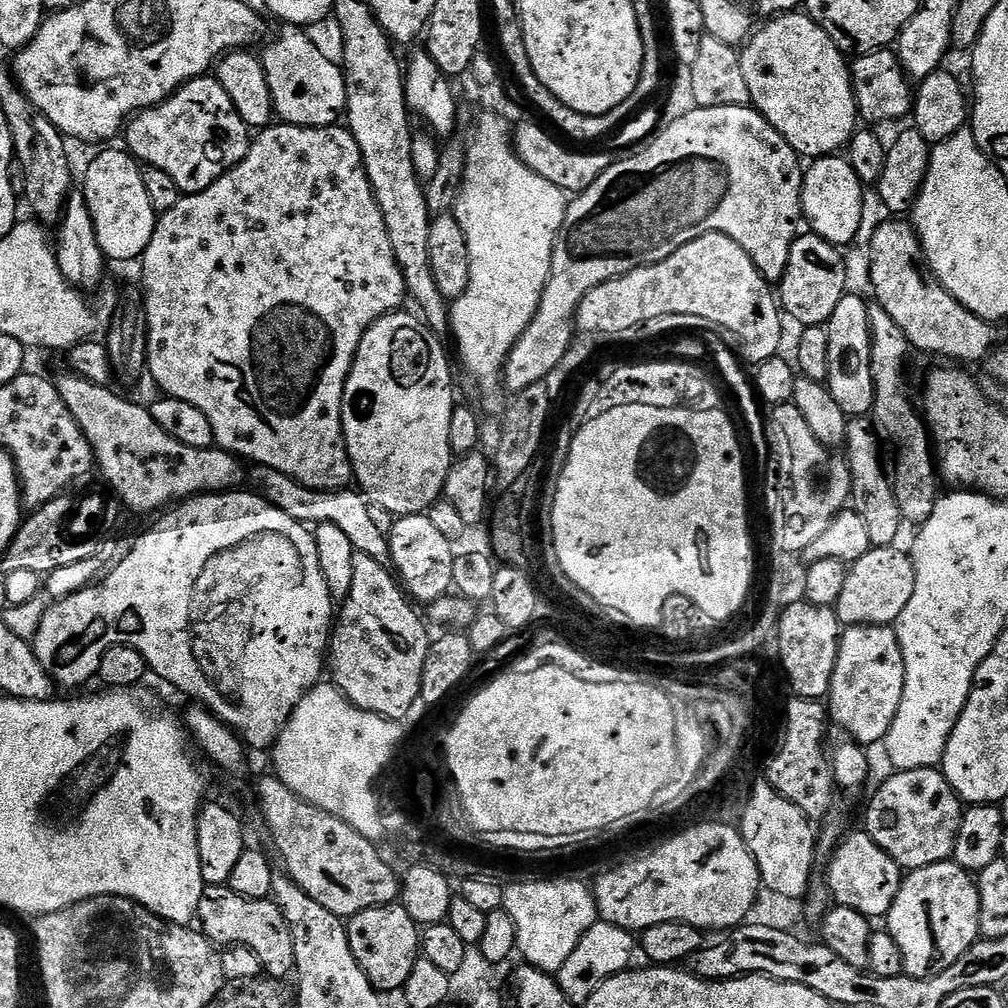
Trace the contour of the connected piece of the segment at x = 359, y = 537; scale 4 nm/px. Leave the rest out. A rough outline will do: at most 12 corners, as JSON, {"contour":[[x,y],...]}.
{"contour":[[263,473],[266,499],[299,524],[333,524],[353,549],[391,563],[388,539],[353,489],[325,492]]}

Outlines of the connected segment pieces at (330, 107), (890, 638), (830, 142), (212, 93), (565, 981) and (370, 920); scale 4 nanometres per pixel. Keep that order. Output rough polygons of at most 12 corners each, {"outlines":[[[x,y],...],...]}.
{"outlines":[[[301,27],[262,55],[277,117],[333,127],[343,69]],[[845,627],[831,723],[879,745],[898,714],[895,627]],[[803,11],[753,31],[751,107],[797,156],[858,131],[849,61]],[[208,74],[131,117],[127,151],[184,194],[250,147]],[[594,923],[555,973],[574,1006],[629,971],[638,940]],[[403,903],[347,921],[350,950],[377,992],[401,991],[422,935]]]}

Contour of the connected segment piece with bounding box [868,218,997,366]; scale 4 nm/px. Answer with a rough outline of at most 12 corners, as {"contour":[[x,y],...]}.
{"contour":[[904,218],[873,230],[875,303],[915,351],[989,359],[995,327],[930,278]]}

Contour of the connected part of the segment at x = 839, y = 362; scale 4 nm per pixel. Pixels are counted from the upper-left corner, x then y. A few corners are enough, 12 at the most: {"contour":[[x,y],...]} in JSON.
{"contour":[[845,294],[828,330],[827,385],[849,418],[872,411],[869,305]]}

